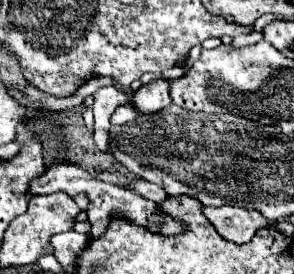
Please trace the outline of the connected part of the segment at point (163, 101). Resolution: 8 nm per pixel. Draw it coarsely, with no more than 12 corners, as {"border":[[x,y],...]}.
{"border":[[170,82],[142,84],[132,102],[142,114],[166,108]]}

